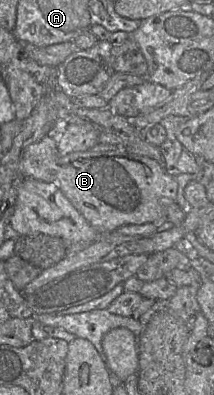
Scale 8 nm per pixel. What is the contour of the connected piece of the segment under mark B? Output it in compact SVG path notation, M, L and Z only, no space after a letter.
M58 130L24 149L19 163L23 177L57 184L64 196L99 233L110 233L124 225L167 221L161 200L175 200L178 184L160 163L129 153L122 145L106 152L89 149L61 155L57 149Z

